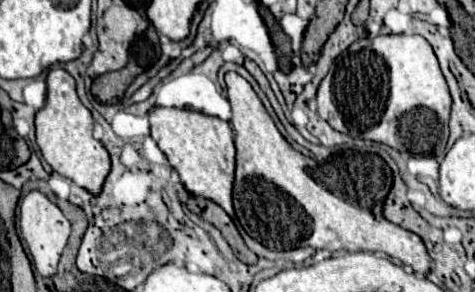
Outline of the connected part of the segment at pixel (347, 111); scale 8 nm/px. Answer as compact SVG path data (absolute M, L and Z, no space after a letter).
M388 34L354 42L322 80L318 104L320 116L352 138L382 142L410 154L444 154L452 96L438 58L422 36Z

